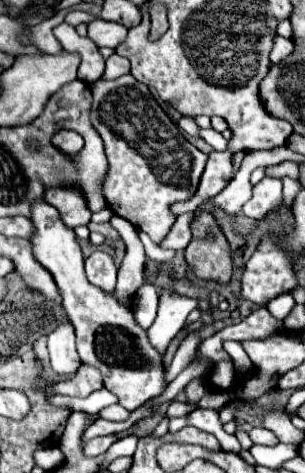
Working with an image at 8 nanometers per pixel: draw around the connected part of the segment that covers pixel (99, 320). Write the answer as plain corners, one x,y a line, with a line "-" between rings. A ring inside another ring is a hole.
35,201
31,221
35,225
35,235
31,239
35,259
55,277
63,307
75,327
81,361
101,371
105,389
117,395
119,403
129,411
141,407
149,397
161,395
165,391
165,367
159,351
149,343
147,331
135,321
133,303
119,303
115,291
99,291
89,283
75,233
63,227
59,211
53,205

